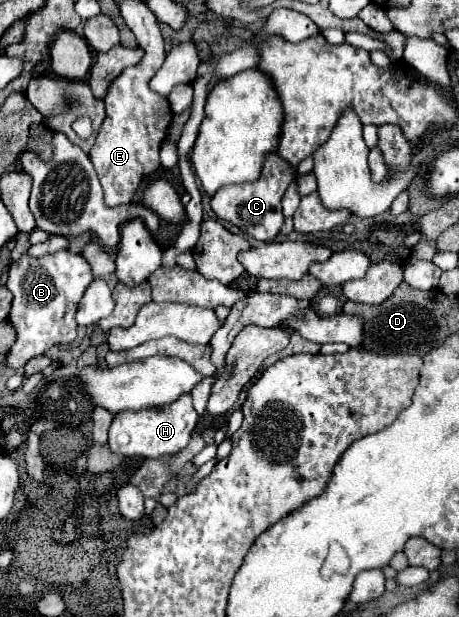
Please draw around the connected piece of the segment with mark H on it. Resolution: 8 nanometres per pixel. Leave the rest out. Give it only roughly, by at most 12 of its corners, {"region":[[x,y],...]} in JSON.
{"region":[[191,395],[121,411],[109,449],[123,457],[179,453],[195,429]]}

